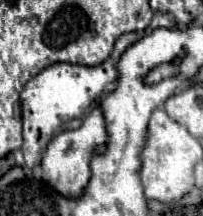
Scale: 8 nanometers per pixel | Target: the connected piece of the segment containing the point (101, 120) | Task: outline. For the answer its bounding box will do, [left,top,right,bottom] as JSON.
[43,91,109,199]

